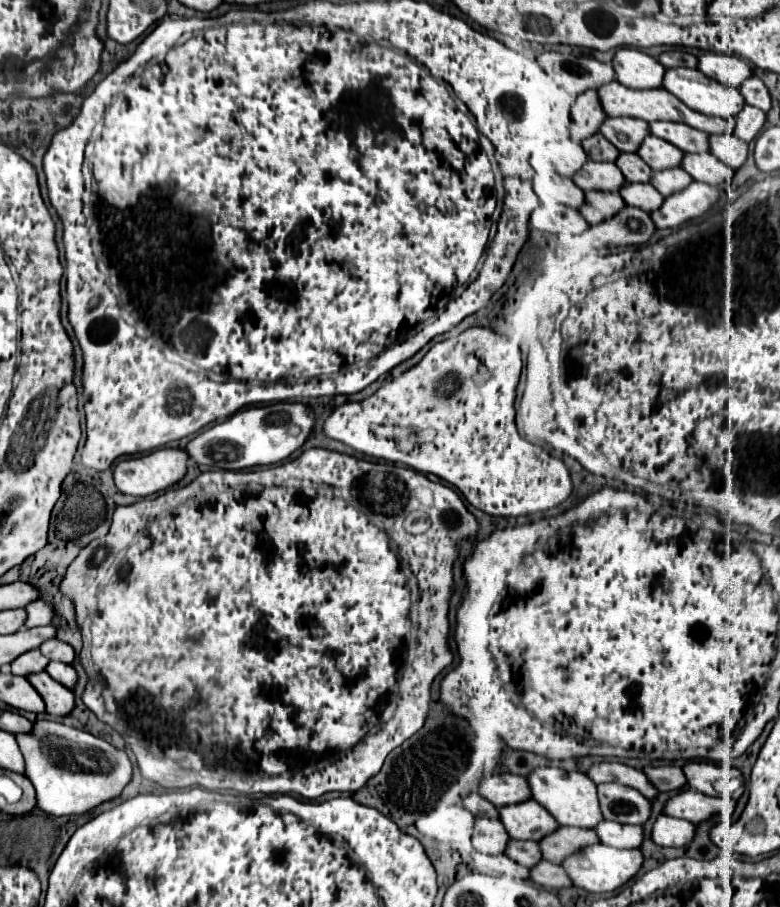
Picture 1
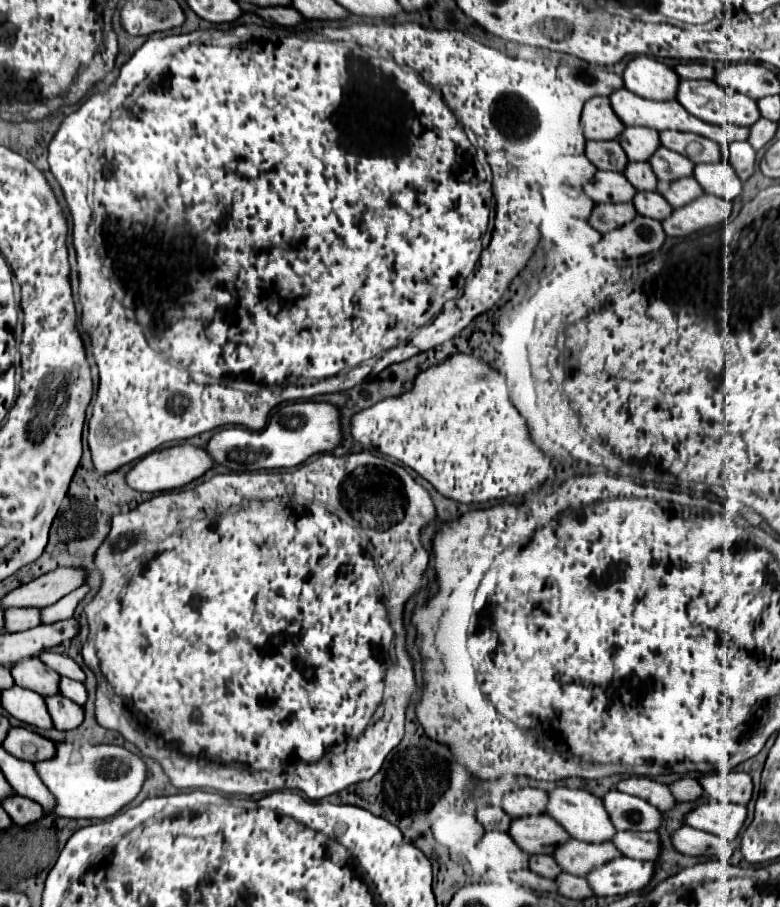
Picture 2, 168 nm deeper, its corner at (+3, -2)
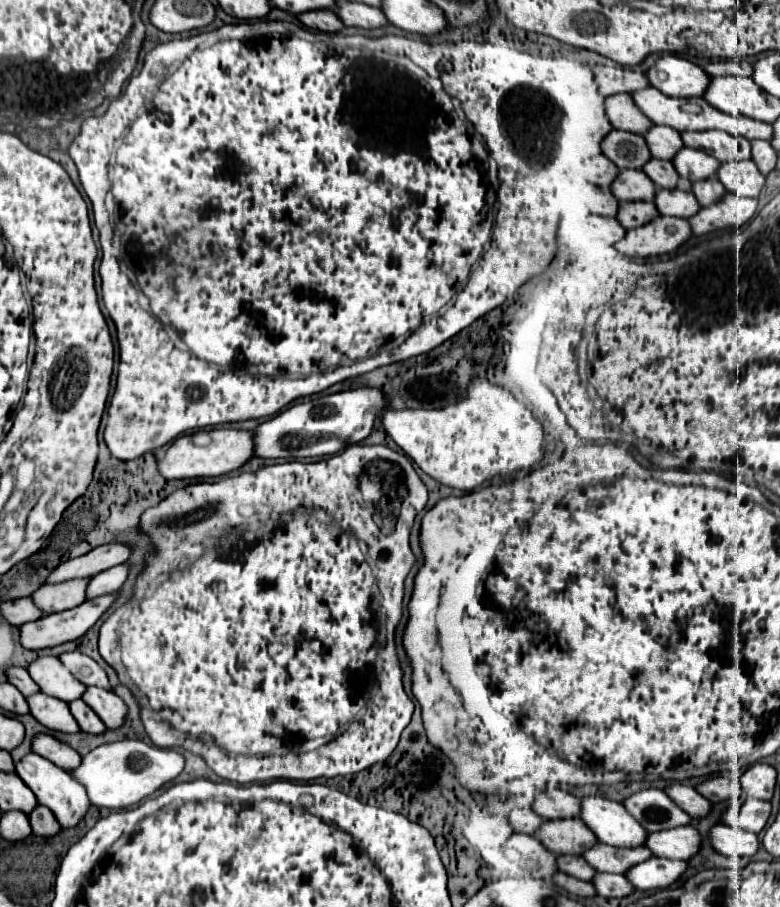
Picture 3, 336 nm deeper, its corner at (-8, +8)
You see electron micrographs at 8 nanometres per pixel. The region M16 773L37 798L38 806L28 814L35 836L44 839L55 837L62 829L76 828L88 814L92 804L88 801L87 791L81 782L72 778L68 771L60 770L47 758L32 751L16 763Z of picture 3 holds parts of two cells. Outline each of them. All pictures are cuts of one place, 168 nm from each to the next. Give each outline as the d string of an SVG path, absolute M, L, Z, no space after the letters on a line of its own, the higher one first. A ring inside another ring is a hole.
M32 751L24 756L19 763L16 763L16 773L31 792L35 794L38 805L46 806L53 812L62 829L76 828L84 816L88 814L92 804L88 801L87 791L81 782L72 778L68 771L60 770L47 758L43 758L43 756L39 756L39 754Z
M38 805L28 814L32 833L35 836L50 839L61 832L62 827L53 812L46 806Z

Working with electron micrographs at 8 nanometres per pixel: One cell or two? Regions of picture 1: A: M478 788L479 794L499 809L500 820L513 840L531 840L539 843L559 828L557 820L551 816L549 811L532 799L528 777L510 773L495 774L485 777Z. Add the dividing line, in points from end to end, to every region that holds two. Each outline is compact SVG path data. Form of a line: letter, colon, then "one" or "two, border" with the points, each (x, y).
A: two, border (531, 799), (528, 798), (525, 801), (508, 804), (499, 809)

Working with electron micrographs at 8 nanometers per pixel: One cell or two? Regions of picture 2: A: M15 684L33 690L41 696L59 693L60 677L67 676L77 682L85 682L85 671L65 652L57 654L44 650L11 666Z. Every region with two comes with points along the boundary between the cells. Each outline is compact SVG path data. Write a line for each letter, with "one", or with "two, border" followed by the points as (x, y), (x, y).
A: two, border (36, 655), (48, 666), (60, 676)

